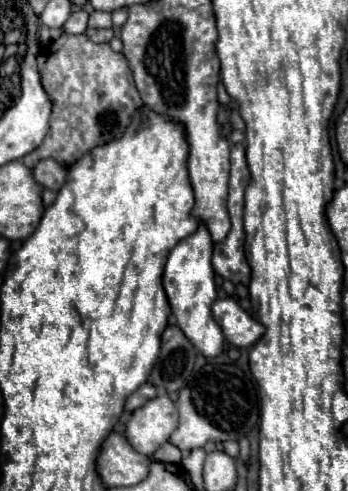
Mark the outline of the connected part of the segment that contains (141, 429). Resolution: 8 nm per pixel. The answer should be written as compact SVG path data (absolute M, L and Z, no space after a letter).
M162 394L132 412L132 418L124 426L124 438L138 454L152 456L160 444L168 442L170 432L174 432L176 426L176 404L168 398L168 394Z

